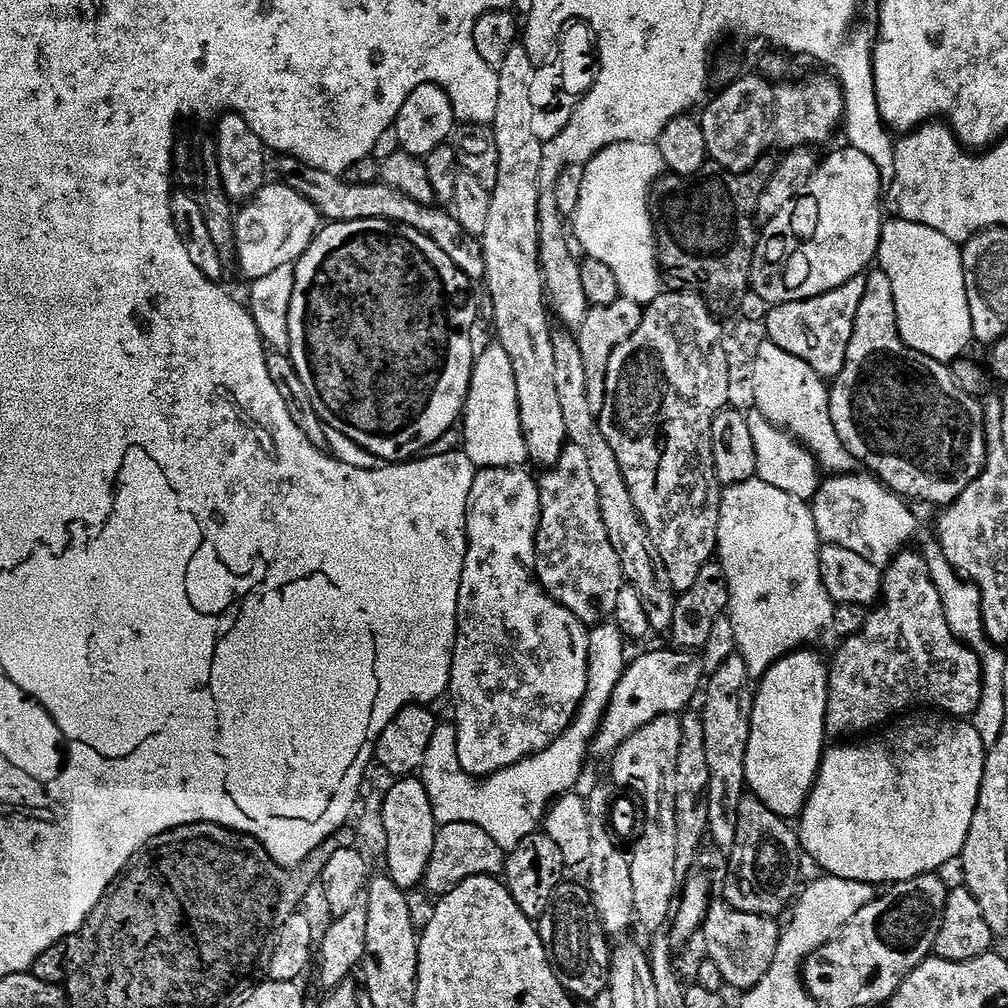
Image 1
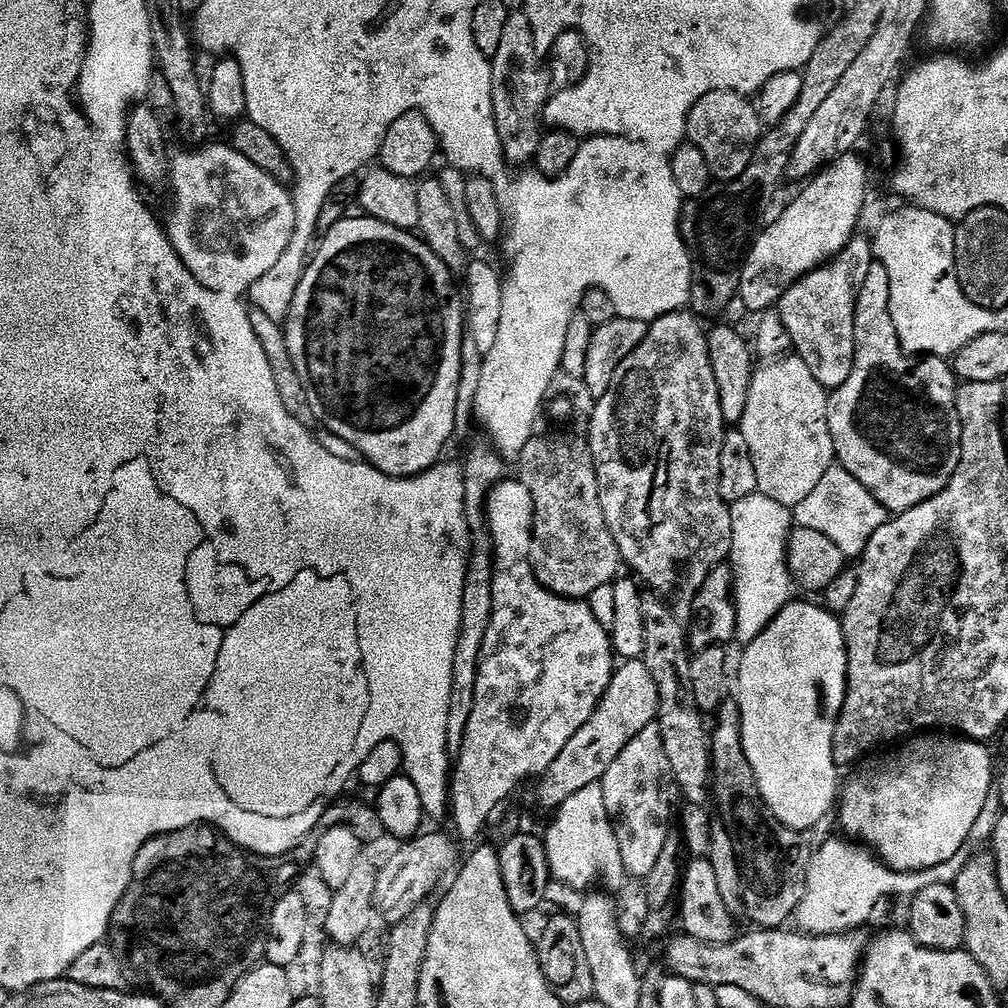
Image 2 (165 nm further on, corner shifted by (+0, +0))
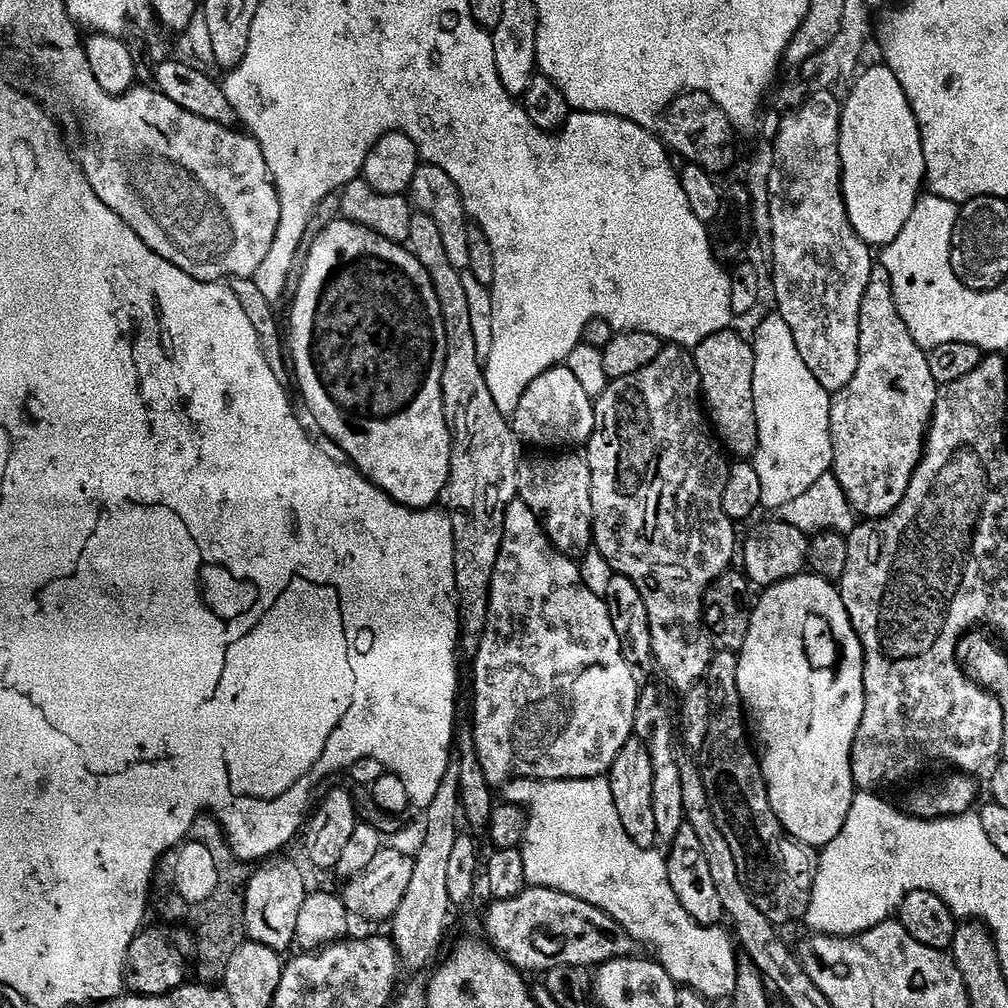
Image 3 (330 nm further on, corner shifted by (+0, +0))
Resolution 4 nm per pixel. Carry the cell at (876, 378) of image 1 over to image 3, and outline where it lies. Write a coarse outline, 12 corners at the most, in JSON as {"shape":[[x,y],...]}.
{"shape":[[873,267],[832,466],[864,518],[924,456],[938,385]]}

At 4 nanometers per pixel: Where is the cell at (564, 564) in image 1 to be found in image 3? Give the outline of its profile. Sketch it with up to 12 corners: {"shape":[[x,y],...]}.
{"shape":[[587,459],[516,465],[518,499],[563,556],[593,547]]}

